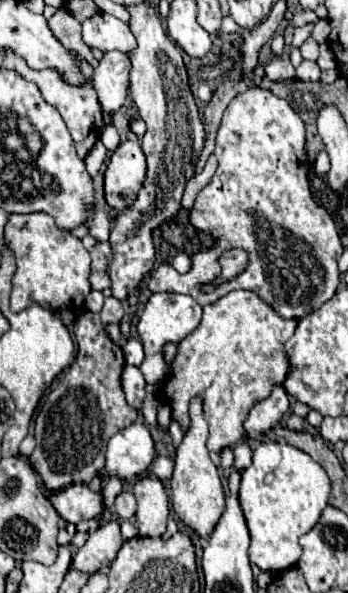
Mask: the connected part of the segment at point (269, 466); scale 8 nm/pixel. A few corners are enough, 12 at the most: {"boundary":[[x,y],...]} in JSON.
{"boundary":[[262,443],[238,501],[250,561],[294,567],[330,497],[302,449]]}

